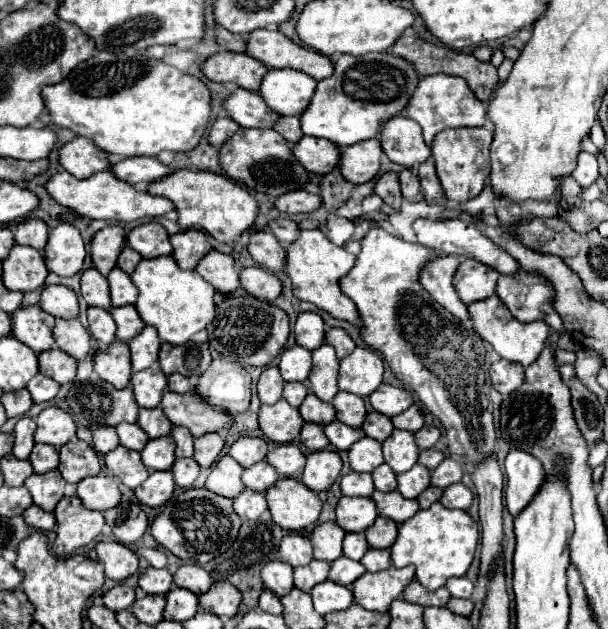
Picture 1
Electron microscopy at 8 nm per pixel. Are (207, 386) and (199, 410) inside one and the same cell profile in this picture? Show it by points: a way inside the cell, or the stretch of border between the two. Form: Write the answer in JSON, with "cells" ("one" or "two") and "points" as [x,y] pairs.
{"cells":"two","points":[[194,391],[196,391],[196,394],[199,394],[214,410],[224,411],[232,416]]}

